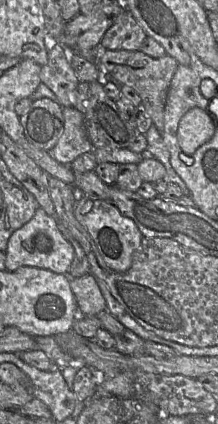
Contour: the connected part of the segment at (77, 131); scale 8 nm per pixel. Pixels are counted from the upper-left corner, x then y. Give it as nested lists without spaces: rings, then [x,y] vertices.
[[[65,107],[63,132],[50,151],[52,157],[62,165],[70,165],[77,157],[91,152],[94,147],[87,137],[83,114],[74,107]]]

